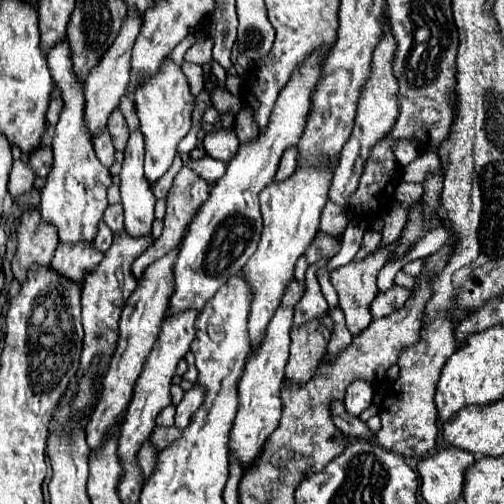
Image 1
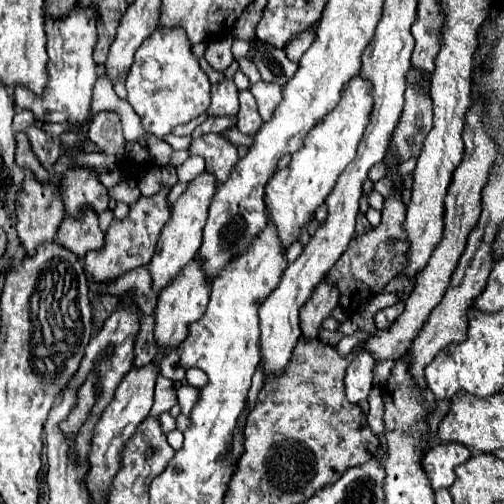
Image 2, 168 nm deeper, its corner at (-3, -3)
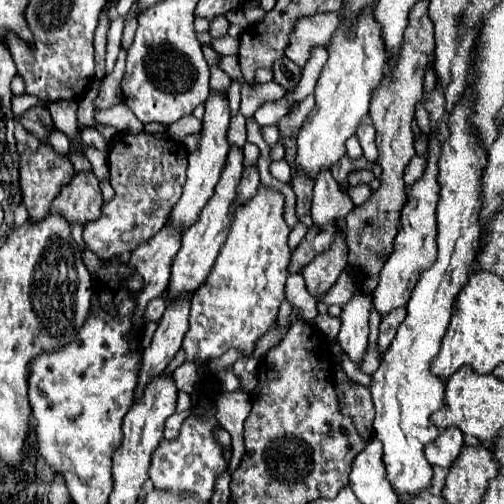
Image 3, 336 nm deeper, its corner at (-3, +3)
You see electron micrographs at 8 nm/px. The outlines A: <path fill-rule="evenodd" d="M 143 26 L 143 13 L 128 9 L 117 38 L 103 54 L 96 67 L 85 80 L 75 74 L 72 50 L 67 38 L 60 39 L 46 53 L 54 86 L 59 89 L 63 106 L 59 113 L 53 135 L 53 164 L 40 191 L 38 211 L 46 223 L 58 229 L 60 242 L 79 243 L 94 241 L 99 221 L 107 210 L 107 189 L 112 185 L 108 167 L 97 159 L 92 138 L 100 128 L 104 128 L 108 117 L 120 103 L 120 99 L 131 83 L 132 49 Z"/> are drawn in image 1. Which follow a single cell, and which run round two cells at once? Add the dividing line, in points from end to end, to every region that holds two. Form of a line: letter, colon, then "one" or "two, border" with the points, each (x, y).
A: two, border (84, 80), (84, 120), (88, 131), (93, 136)

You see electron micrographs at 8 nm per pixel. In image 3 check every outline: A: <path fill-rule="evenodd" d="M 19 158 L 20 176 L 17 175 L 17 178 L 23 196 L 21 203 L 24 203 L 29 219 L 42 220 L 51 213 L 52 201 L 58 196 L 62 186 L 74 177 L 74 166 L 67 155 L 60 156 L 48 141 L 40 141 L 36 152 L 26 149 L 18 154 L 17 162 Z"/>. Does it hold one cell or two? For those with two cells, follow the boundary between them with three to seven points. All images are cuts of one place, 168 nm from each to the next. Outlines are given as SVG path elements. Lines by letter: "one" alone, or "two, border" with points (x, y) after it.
A: one

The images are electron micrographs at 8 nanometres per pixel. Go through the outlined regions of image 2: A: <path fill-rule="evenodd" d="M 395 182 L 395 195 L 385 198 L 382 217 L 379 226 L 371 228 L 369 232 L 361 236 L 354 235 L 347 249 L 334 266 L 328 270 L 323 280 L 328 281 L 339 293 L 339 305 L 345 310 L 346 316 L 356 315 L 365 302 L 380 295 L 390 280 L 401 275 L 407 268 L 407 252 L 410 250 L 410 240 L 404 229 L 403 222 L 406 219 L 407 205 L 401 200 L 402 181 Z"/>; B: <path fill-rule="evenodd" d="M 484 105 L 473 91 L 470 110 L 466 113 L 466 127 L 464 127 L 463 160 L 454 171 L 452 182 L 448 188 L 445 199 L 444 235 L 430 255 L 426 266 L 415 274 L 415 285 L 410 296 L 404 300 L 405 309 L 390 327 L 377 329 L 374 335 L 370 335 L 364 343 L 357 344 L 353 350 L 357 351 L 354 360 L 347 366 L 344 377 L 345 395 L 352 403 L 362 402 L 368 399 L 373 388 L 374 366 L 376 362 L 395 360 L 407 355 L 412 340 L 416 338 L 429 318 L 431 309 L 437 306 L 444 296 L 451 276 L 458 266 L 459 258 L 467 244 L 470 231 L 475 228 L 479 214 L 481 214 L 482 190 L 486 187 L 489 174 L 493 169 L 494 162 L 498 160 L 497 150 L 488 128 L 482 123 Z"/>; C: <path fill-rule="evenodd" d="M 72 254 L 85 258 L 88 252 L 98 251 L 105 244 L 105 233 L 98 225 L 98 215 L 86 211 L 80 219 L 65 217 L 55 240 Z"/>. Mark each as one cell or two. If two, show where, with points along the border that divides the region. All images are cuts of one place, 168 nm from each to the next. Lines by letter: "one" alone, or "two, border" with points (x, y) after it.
A: one
B: two, border (363, 343), (360, 349), (366, 351), (375, 362)
C: one

